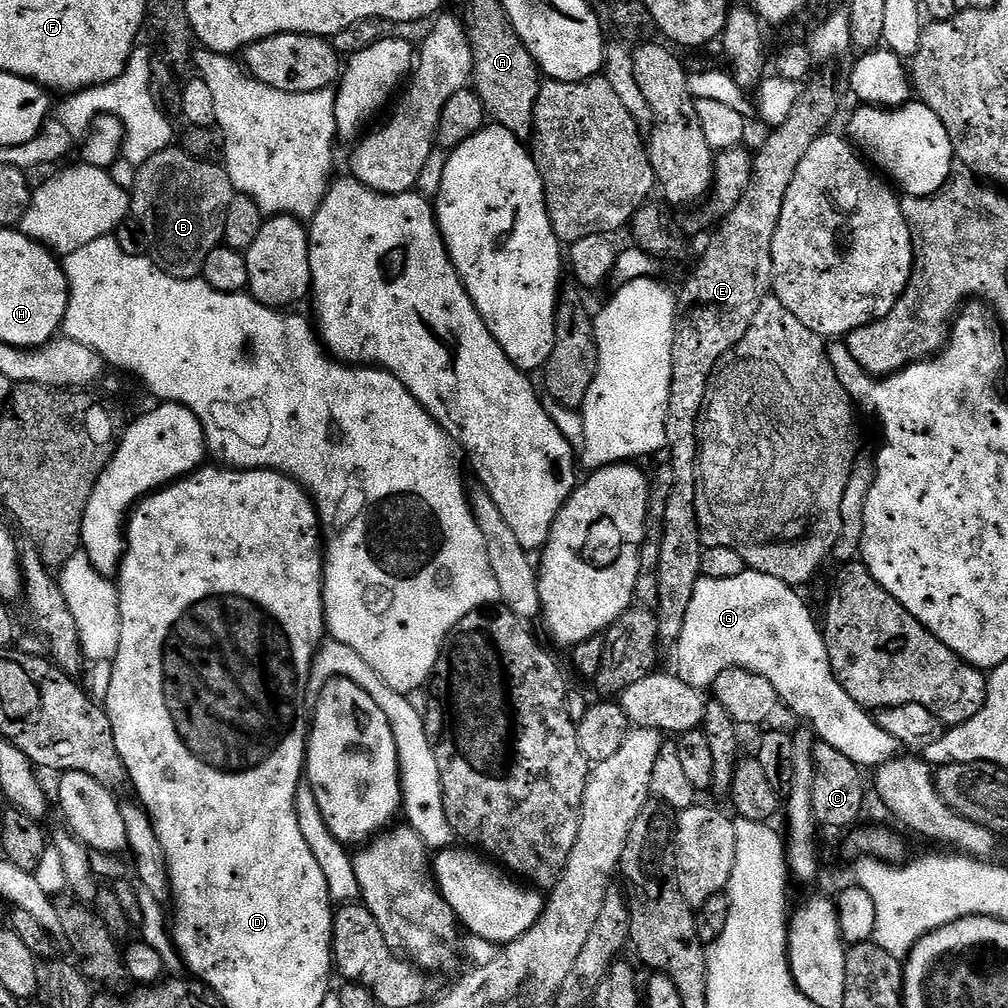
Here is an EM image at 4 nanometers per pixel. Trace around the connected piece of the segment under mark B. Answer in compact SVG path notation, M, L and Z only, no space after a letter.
M176 146L154 154L147 162L135 169L136 185L130 188L130 212L140 219L144 236L152 247L151 255L163 272L169 272L177 280L195 280L203 273L206 258L224 239L224 223L227 208L231 204L234 189L228 172L220 164L202 162Z

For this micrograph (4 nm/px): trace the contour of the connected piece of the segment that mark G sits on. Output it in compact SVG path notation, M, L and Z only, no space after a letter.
M751 570L734 578L701 576L694 586L694 598L690 598L690 610L686 610L686 626L682 626L682 634L674 645L675 671L680 679L701 690L711 689L722 670L741 668L762 674L762 678L774 686L781 705L785 709L788 707L798 719L805 720L809 724L805 725L811 729L819 743L834 746L834 750L846 754L850 762L859 764L864 770L875 770L895 760L902 752L899 742L886 734L886 730L882 730L879 719L874 718L869 709L854 702L854 698L842 690L832 669L821 625L817 617L816 620L812 617L811 610L796 592L799 591L793 585L778 578L770 578L770 574Z

